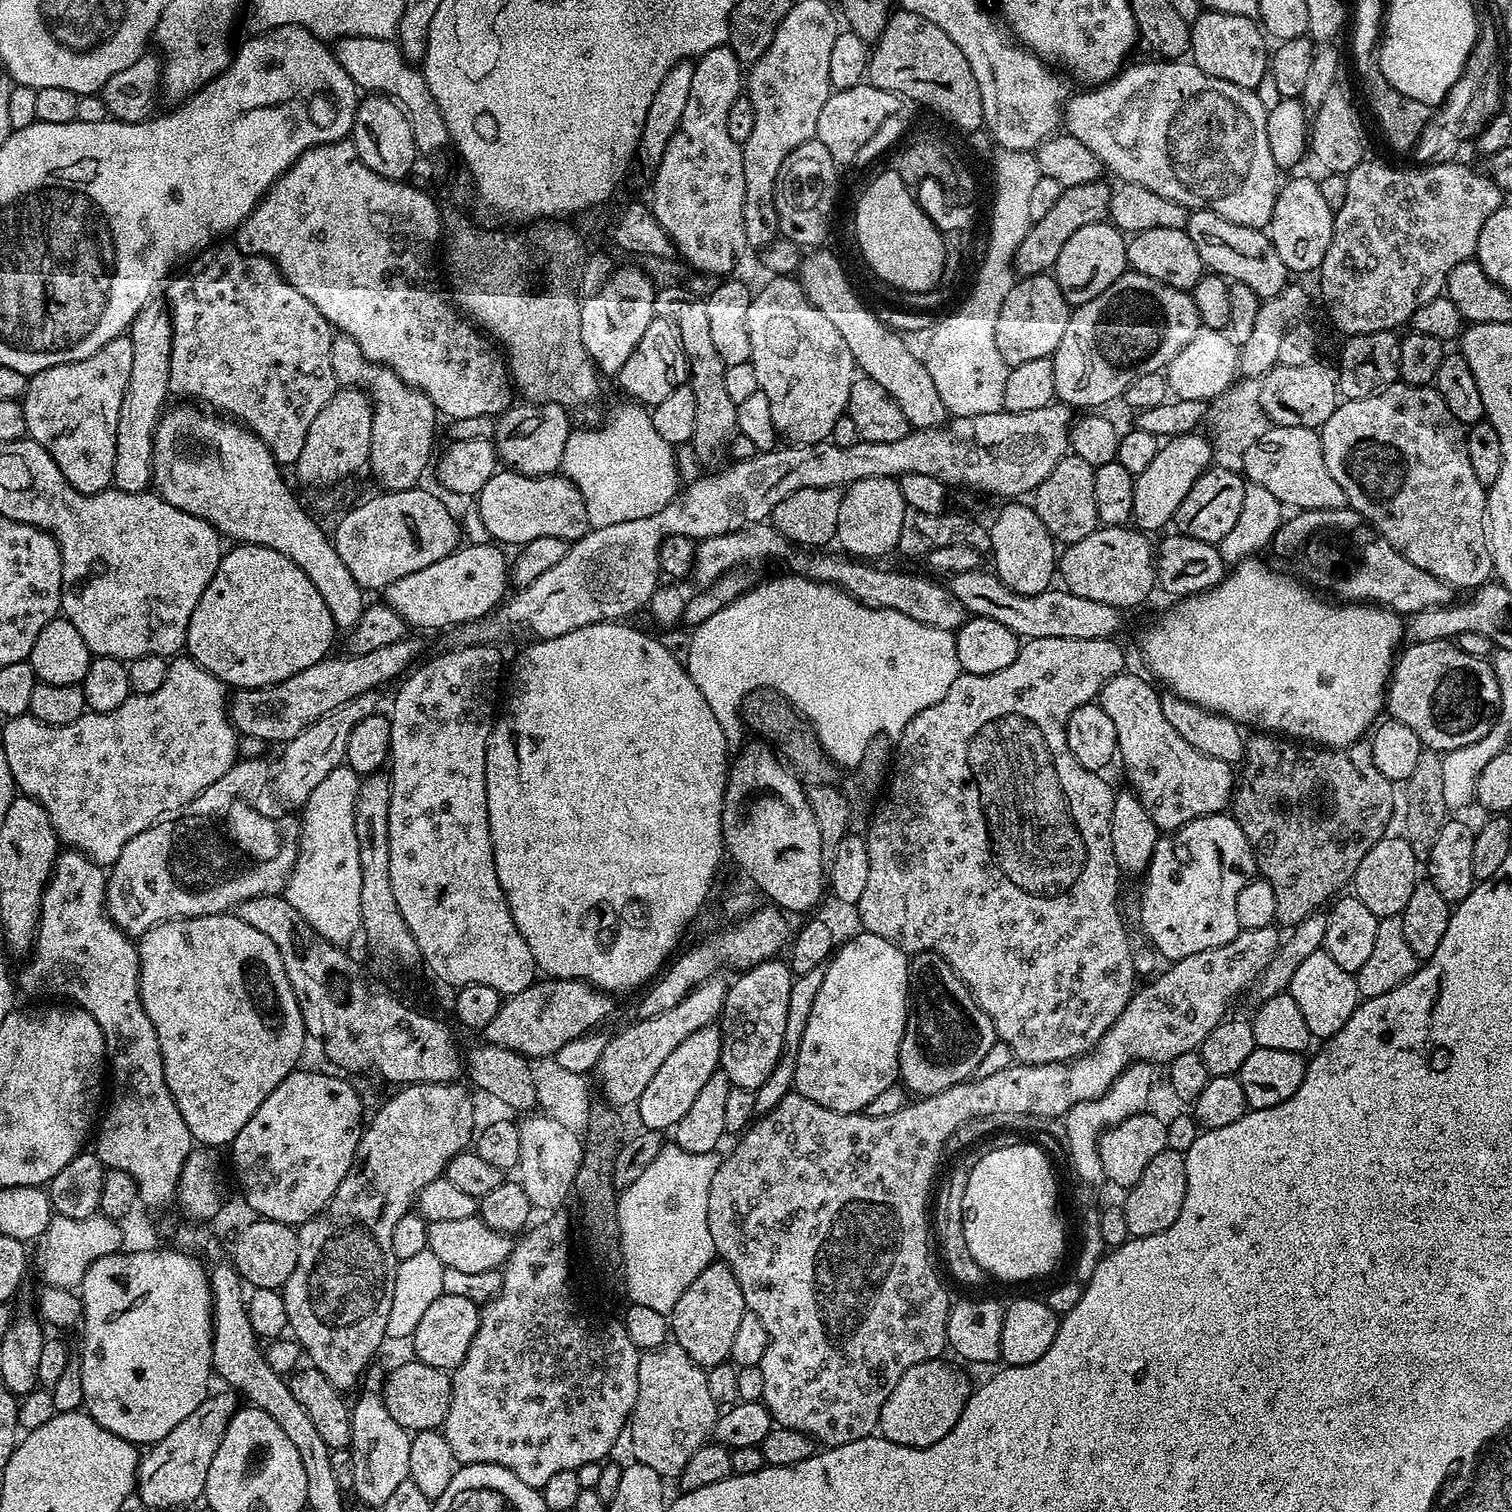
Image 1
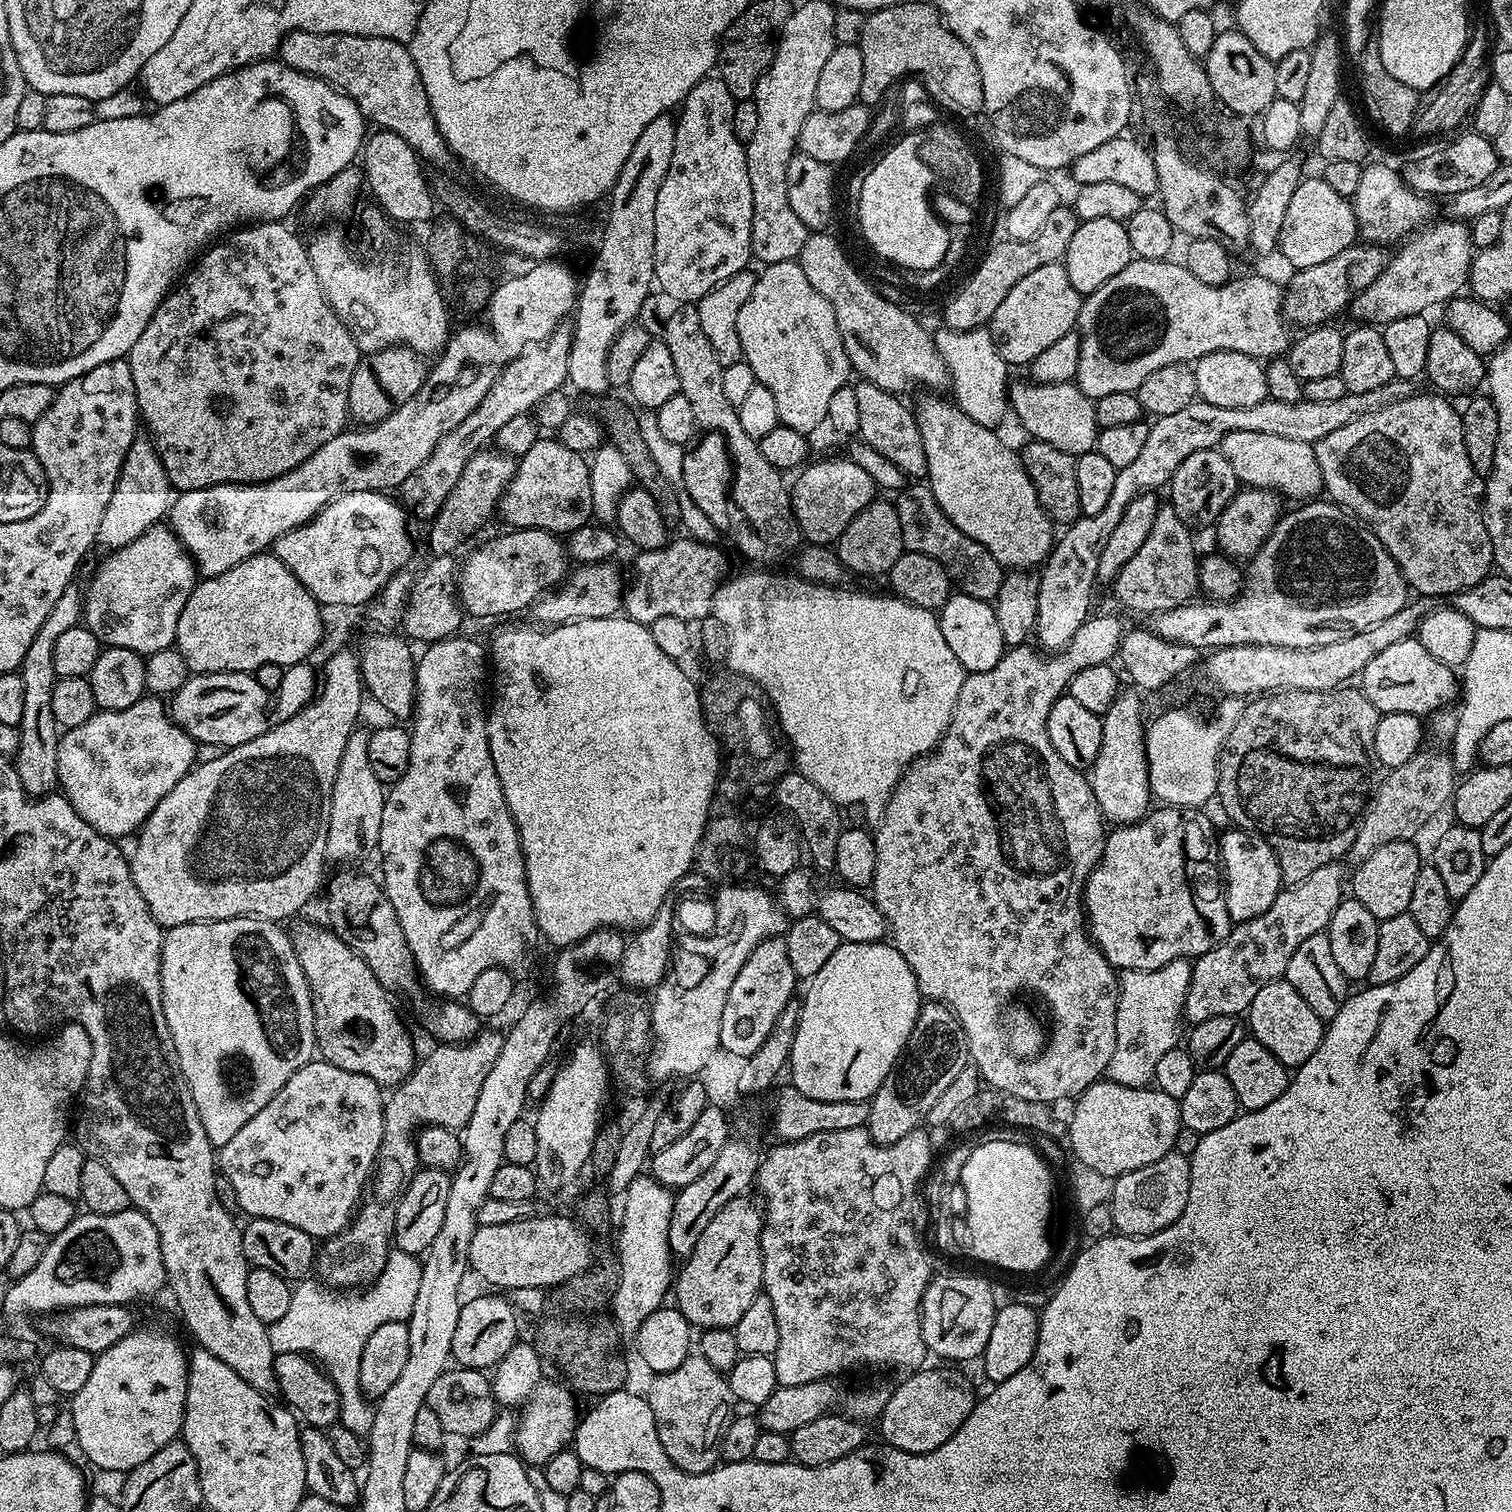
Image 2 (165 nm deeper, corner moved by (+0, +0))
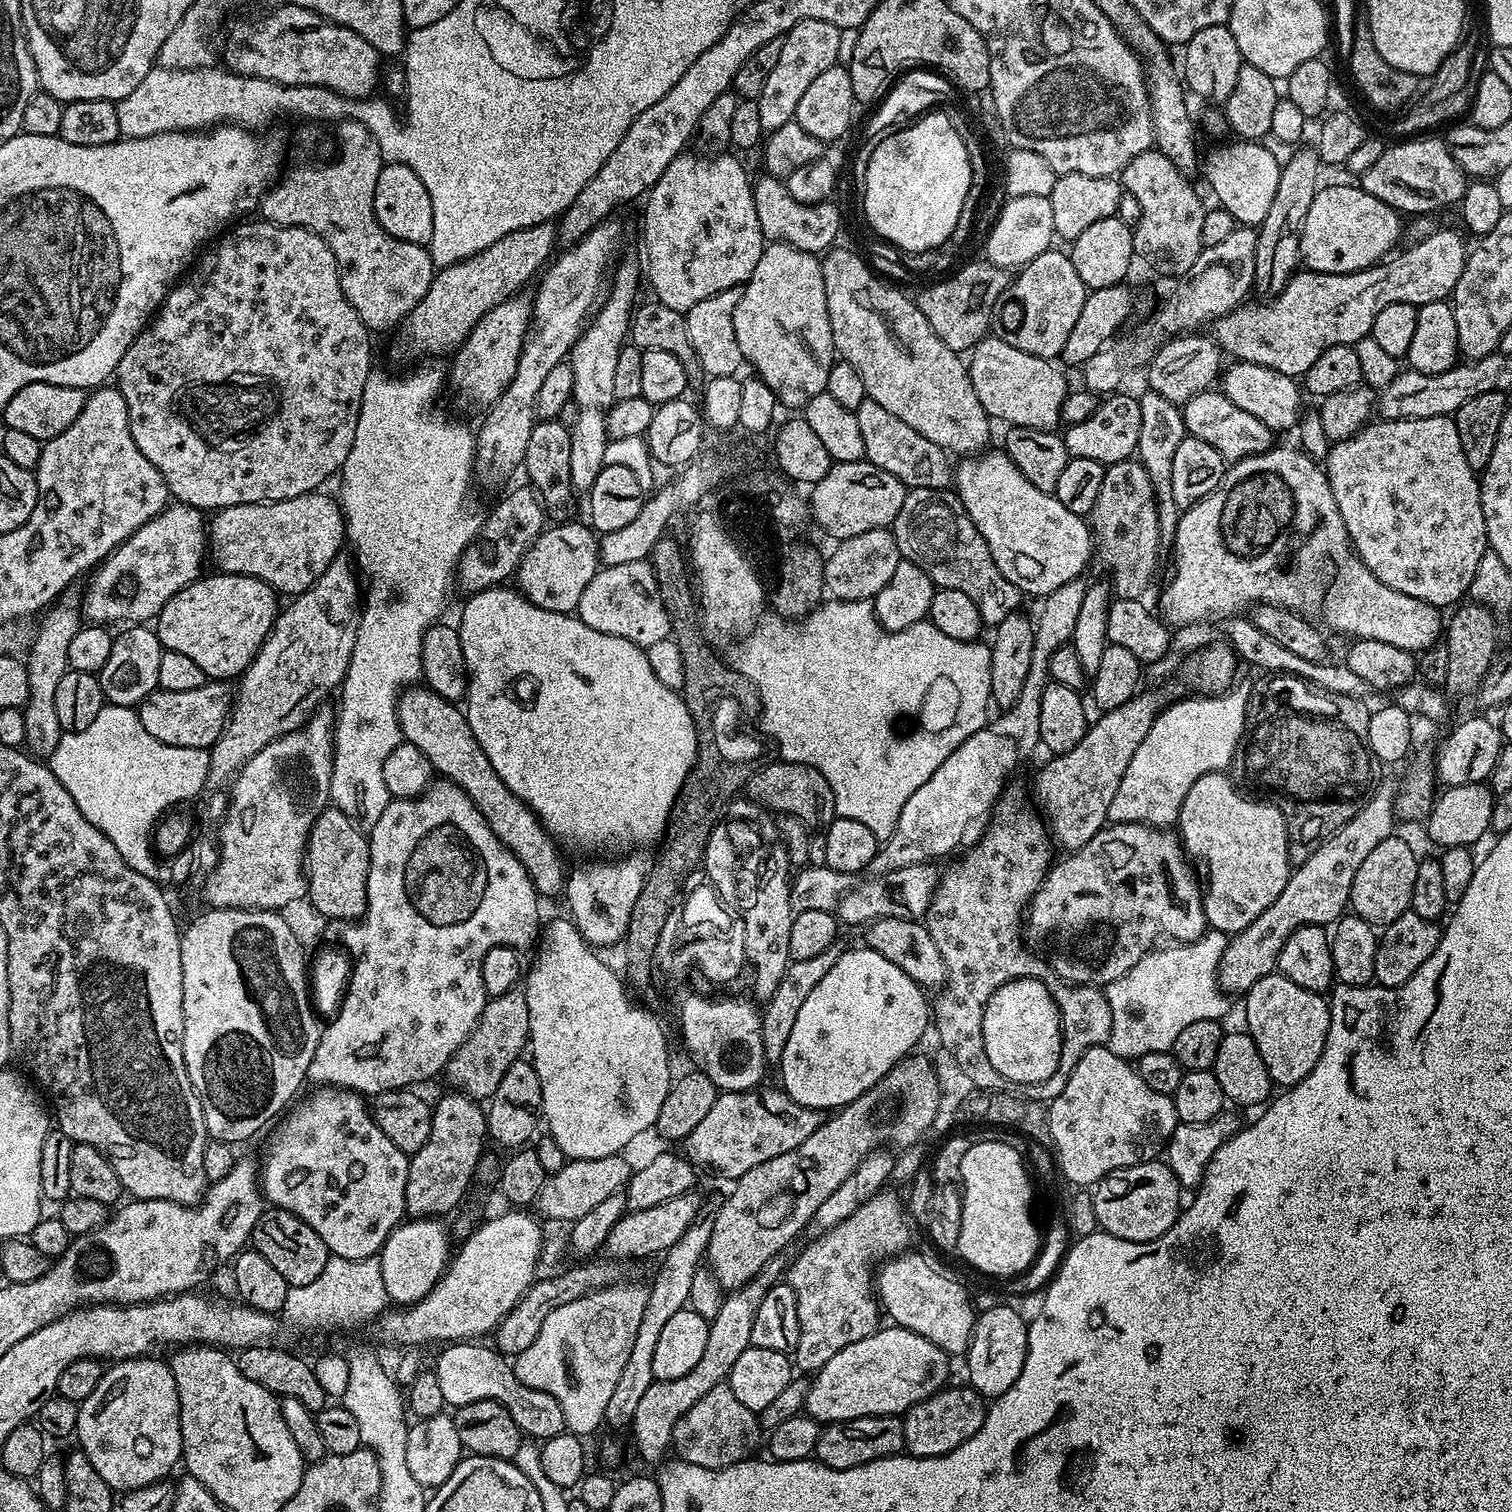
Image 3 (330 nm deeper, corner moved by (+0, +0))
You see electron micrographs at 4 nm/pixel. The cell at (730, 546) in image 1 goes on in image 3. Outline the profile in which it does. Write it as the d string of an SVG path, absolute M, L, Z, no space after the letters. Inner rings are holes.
M648 560L625 562L622 566L604 566L590 580L590 586L578 598L575 615L590 630L602 630L602 634L614 634L614 638L626 638L639 648L647 649L654 642L662 642L672 636L672 617L664 609L656 575Z

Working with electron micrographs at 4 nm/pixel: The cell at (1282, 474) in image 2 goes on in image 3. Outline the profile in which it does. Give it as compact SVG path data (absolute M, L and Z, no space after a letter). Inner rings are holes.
M1209 390L1198 394L1183 404L1182 411L1185 433L1194 438L1202 438L1202 442L1210 442L1210 446L1214 446L1214 450L1222 454L1225 462L1235 462L1247 456L1257 456L1260 452L1267 452L1273 447L1274 433L1266 426L1266 422L1258 422L1258 418L1254 418L1254 414L1246 414L1246 410L1238 410L1238 406L1234 406L1234 402L1230 402L1230 398L1226 398L1223 391Z

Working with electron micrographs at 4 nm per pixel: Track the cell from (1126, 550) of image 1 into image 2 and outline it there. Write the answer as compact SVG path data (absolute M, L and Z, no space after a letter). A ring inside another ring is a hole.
M1160 506L1150 530L1150 538L1142 542L1138 554L1122 566L1110 585L1110 591L1128 608L1151 614L1187 604L1198 592L1198 551L1192 545L1189 525L1171 506Z

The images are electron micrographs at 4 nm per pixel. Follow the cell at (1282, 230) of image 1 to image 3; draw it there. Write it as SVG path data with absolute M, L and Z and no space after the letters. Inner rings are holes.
M1355 183L1321 187L1310 202L1306 222L1302 226L1300 259L1309 272L1346 274L1361 272L1379 264L1397 247L1402 236L1401 213L1386 206L1374 194L1366 194ZM1393 247L1393 248L1392 248ZM1392 248L1392 249L1391 249Z

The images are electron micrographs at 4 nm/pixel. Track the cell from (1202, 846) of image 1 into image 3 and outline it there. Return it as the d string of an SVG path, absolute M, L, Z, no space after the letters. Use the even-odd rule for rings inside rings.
M1109 823L1101 832L1094 834L1086 846L1079 848L1077 852L1065 855L1065 860L1053 863L1045 876L1042 886L1034 894L1032 903L1028 905L1026 913L1026 936L1029 941L1033 940L1037 944L1037 949L1042 951L1043 959L1047 960L1053 972L1061 980L1073 986L1107 986L1118 978L1122 978L1142 957L1157 947L1156 936L1169 936L1167 939L1172 942L1188 944L1204 935L1208 928L1208 919L1204 913L1204 894L1202 884L1196 881L1196 876L1192 873L1193 865L1186 855L1183 843L1175 831L1168 828L1153 828L1150 824L1114 824Z

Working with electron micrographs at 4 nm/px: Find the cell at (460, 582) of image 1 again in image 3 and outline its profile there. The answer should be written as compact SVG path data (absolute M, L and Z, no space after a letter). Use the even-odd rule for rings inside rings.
M560 522L545 527L516 569L514 580L519 591L542 610L575 613L578 598L582 598L586 586L590 586L590 580L602 567L597 533L587 523L572 523Z

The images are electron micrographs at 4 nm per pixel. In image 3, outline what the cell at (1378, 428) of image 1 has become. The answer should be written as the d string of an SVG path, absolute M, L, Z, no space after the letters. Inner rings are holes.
M1452 416L1414 418L1413 420L1380 420L1369 423L1358 434L1345 440L1337 440L1329 447L1326 471L1330 490L1334 494L1334 502L1338 506L1338 514L1342 514L1342 522L1346 526L1348 537L1352 539L1356 555L1372 571L1374 578L1378 578L1378 582L1386 582L1390 590L1398 590L1398 594L1410 594L1410 598L1430 602L1441 610L1447 609L1447 604L1459 605L1468 596L1468 587L1470 582L1474 582L1478 562L1482 562L1482 554L1489 551L1488 535L1486 534L1486 518L1482 514L1478 474L1472 469L1470 462L1466 462L1466 454L1462 454L1458 426Z

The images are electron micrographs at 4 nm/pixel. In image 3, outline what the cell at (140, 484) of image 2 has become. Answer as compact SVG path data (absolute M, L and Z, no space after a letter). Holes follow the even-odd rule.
M69 590L59 597L43 613L44 621L40 629L34 632L30 647L26 652L26 663L28 666L28 677L30 678L30 690L28 701L22 709L26 718L26 738L24 739L27 751L36 758L47 758L51 756L54 746L58 746L61 738L58 714L54 710L54 693L58 690L58 682L68 671L68 651L70 641L74 634L82 627L82 596L79 591Z

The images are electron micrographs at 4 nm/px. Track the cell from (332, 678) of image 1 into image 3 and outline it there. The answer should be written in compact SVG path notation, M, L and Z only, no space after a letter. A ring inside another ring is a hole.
M209 682L198 686L198 690L151 692L138 705L142 726L146 726L146 731L154 734L158 742L166 742L166 746L211 749L224 732L228 717L232 715L234 692L228 687L224 682Z

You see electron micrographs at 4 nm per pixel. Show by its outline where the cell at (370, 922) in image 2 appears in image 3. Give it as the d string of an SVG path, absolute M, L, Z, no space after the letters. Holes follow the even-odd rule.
M329 806L316 819L306 853L306 896L329 921L359 921L368 909L370 846L365 829L340 808Z

